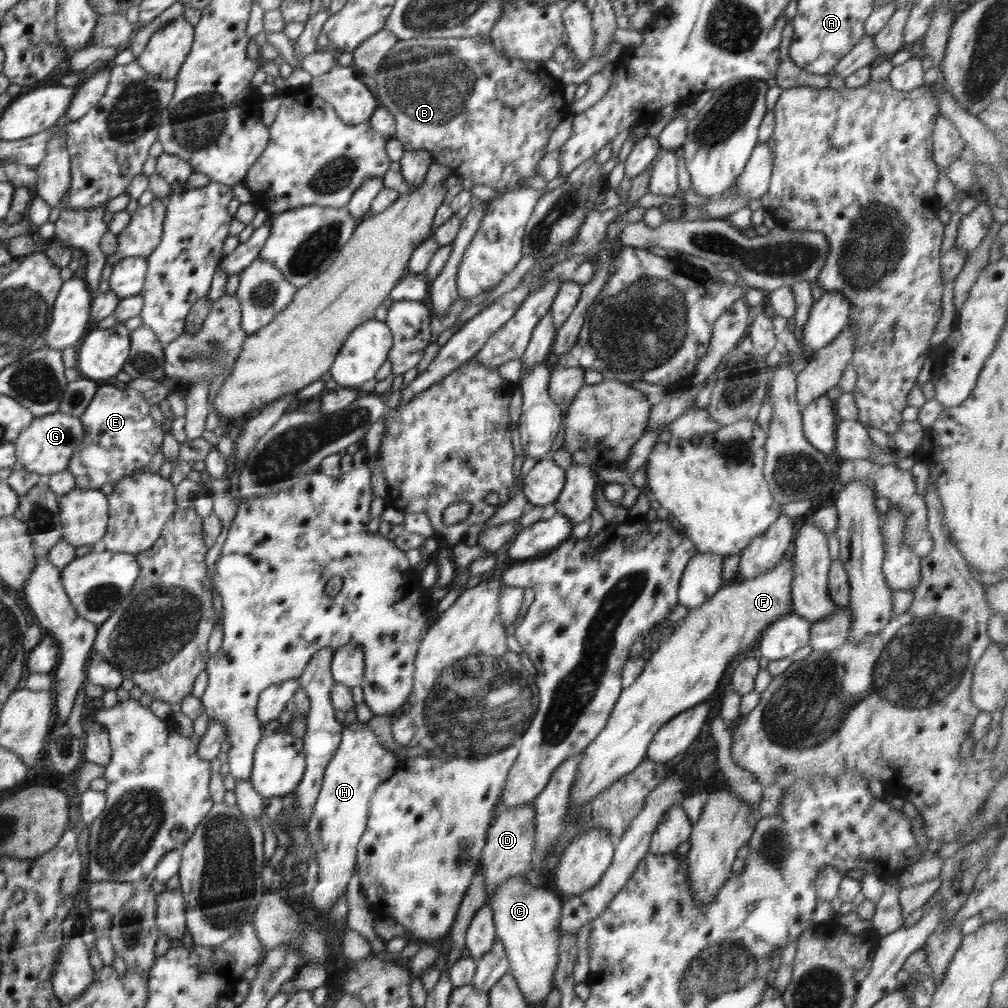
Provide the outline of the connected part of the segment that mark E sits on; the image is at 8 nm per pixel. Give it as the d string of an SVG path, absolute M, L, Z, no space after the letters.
M113 384L100 386L86 410L79 416L85 427L85 440L81 449L74 454L67 472L74 476L78 489L100 489L104 484L120 483L122 480L132 477L132 474L146 468L152 457L161 450L164 433L162 427L154 423L150 415L150 405L141 395L141 391L124 386L118 388Z

